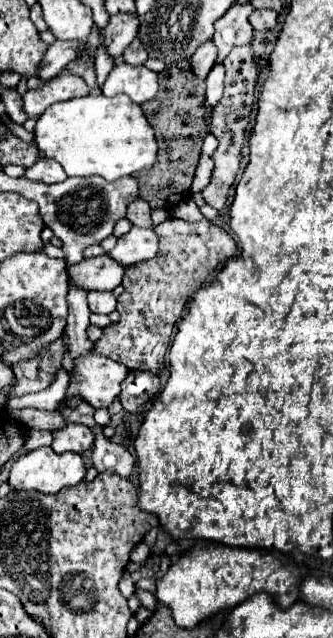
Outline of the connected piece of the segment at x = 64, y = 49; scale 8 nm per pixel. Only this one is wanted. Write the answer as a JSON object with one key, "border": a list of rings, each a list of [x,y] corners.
{"border":[[[56,40],[44,60],[42,60],[42,68],[38,70],[38,78],[42,80],[48,80],[48,78],[54,78],[58,72],[62,72],[62,68],[74,60],[74,56],[78,54],[78,46],[80,42],[78,40]]]}

